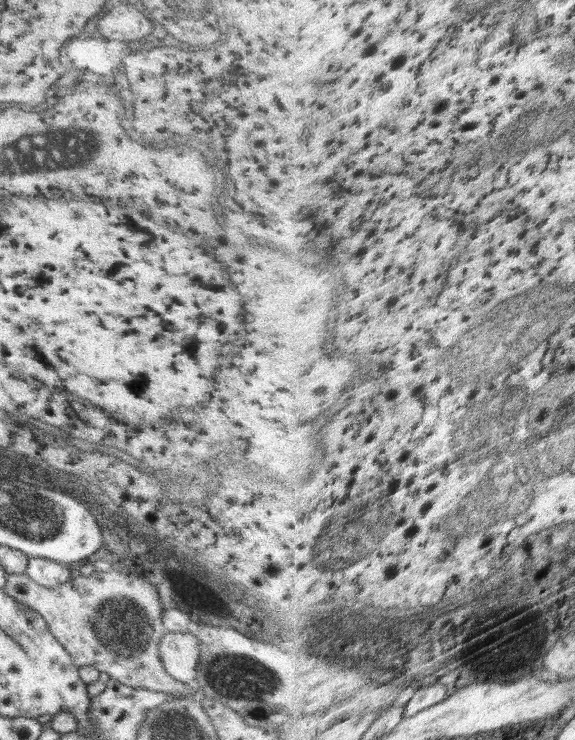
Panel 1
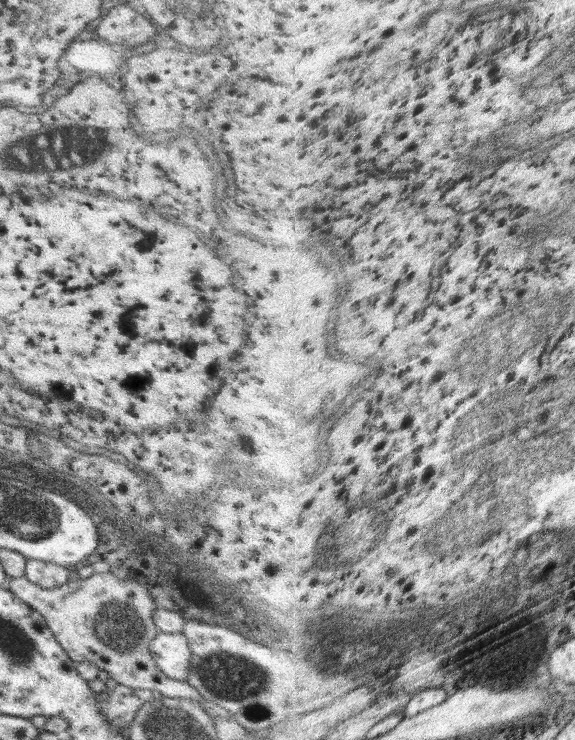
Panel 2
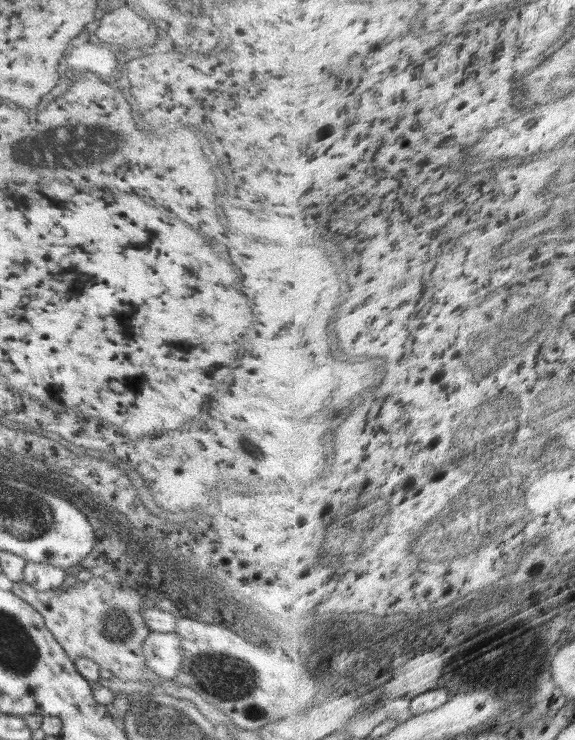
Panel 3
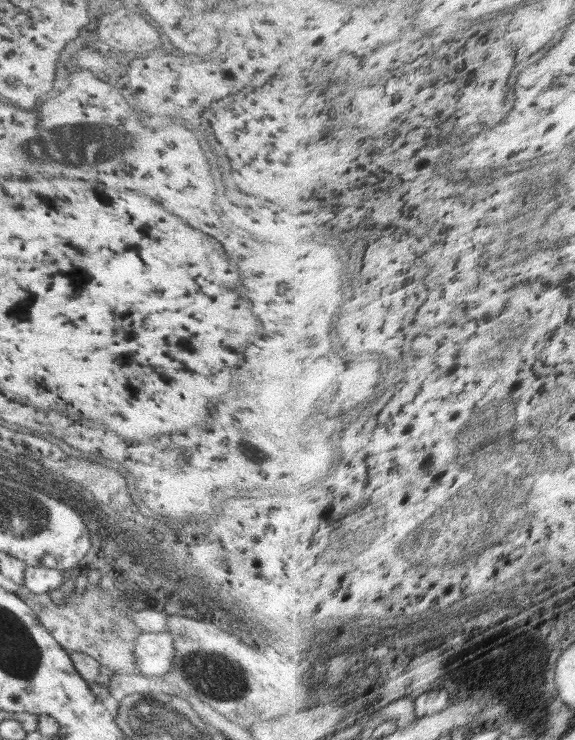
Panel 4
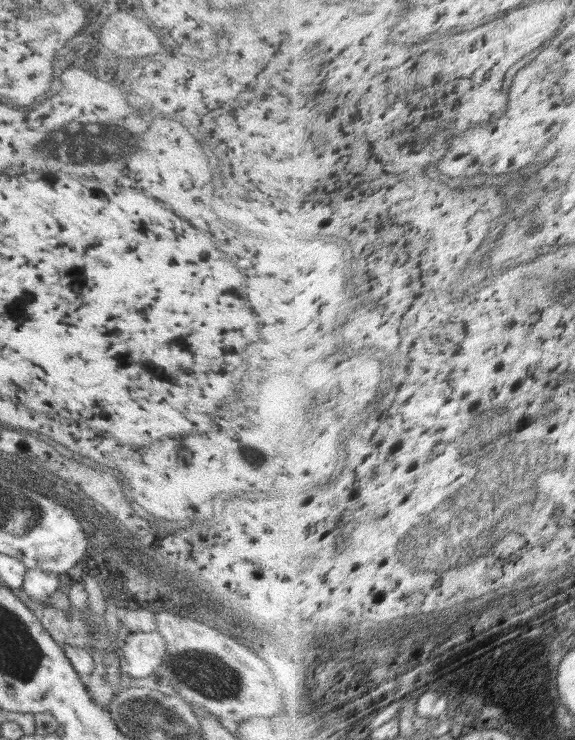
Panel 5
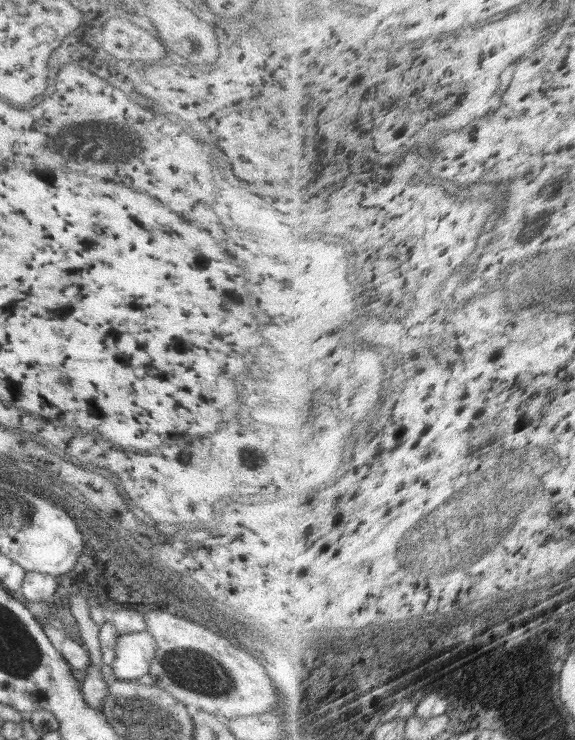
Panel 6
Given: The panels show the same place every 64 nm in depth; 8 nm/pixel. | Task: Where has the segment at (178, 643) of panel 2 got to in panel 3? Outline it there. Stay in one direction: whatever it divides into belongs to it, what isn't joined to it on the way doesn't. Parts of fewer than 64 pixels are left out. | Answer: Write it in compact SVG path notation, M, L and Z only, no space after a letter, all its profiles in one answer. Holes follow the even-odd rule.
M149 632L142 644L147 670L164 681L177 677L182 661L182 650L177 635L172 632Z

